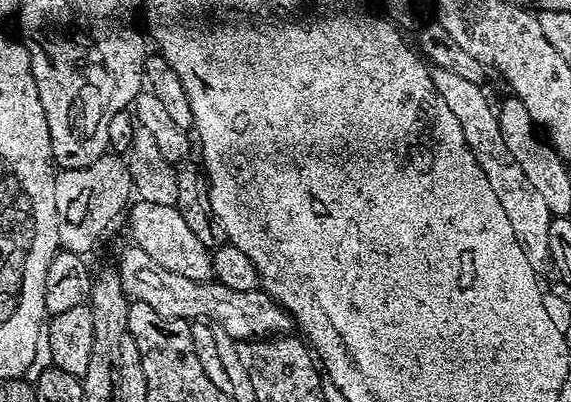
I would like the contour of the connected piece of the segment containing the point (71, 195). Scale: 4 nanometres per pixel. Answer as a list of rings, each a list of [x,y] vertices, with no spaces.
[[[106,153],[101,159],[82,169],[57,170],[54,181],[54,209],[58,209],[60,247],[76,255],[87,256],[92,243],[99,241],[100,234],[111,225],[112,219],[119,215],[121,218],[133,195],[128,164],[116,153]]]

